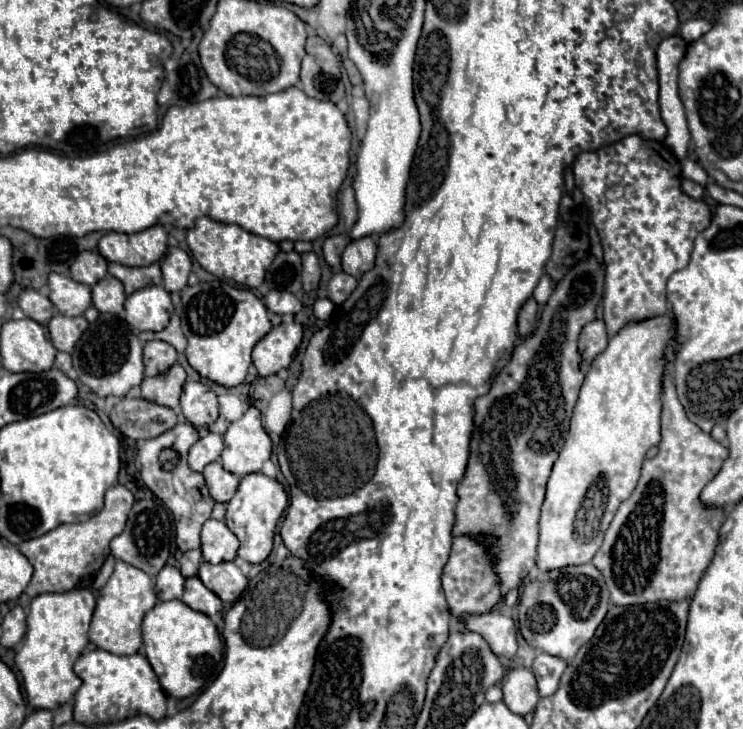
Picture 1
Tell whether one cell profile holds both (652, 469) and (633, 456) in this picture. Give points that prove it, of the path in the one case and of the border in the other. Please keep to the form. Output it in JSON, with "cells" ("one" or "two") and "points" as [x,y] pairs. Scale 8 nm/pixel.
{"cells":"two","points":[[605,533],[611,525],[619,506],[624,501],[627,501],[627,498],[635,491],[641,475],[642,465],[646,459]]}

